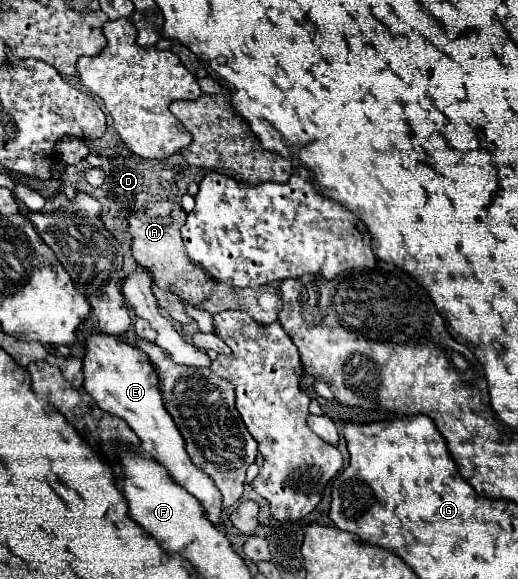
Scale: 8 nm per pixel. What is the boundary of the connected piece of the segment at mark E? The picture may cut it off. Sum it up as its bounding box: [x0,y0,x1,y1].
[84,334,226,528]

